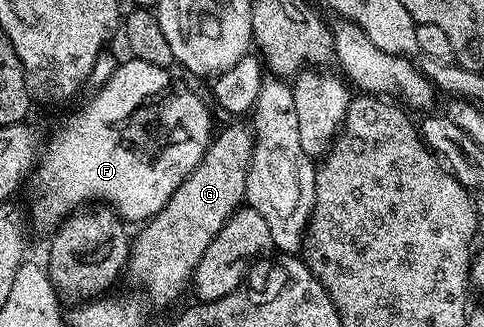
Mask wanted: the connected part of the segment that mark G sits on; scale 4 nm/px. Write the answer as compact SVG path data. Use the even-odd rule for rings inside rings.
M233 121L230 127L225 127L214 134L209 147L205 151L205 157L201 164L185 178L183 185L171 193L167 205L159 209L159 213L153 216L140 228L138 235L131 239L131 254L127 264L127 275L130 275L139 286L145 287L149 294L150 304L158 303L165 307L173 303L181 295L181 290L192 280L203 253L207 253L207 245L215 241L219 229L238 211L245 203L245 190L247 189L247 173L253 156L253 132L244 122Z

